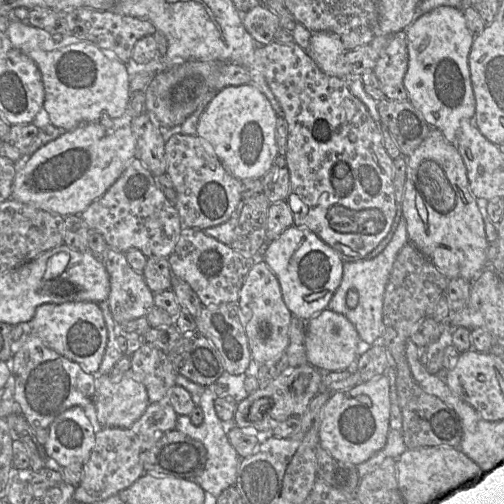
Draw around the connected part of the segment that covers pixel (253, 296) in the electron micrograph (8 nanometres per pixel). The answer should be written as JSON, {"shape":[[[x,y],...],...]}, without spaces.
{"shape":[[[265,262],[255,263],[251,267],[241,287],[237,305],[253,362],[258,365],[277,363],[289,345],[289,328],[293,315],[284,303],[278,279]]]}

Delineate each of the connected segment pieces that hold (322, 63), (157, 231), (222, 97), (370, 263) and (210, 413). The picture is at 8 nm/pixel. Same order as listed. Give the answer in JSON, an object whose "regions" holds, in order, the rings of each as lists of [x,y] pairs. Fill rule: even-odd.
{"regions":[[[[324,31],[312,32],[309,48],[305,51],[324,73],[344,78],[337,64],[346,50],[336,34]]],[[[137,158],[129,161],[118,180],[80,215],[89,230],[100,233],[110,248],[125,253],[136,248],[147,258],[168,258],[182,224],[178,211],[157,187],[154,175]]],[[[253,84],[228,86],[218,91],[197,124],[197,135],[213,147],[223,167],[235,178],[261,179],[278,153],[275,140],[277,115],[266,96]]],[[[401,218],[397,229],[386,248],[375,258],[370,260],[358,260],[344,262],[343,276],[339,287],[328,304],[328,309],[345,316],[355,327],[360,339],[370,345],[383,336],[383,300],[386,285],[388,283],[394,261],[399,251],[409,243],[406,220]],[[349,290],[358,293],[358,305],[351,309],[346,305],[346,295]]],[[[205,388],[199,402],[199,406],[204,414],[202,424],[195,426],[192,424],[189,416],[178,416],[175,430],[194,440],[200,441],[205,446],[207,450],[205,469],[196,479],[190,479],[189,481],[194,483],[197,482],[205,492],[218,497],[228,487],[236,487],[238,467],[241,458],[228,440],[227,425],[218,418],[214,407],[214,402],[215,395],[210,389]]]]}

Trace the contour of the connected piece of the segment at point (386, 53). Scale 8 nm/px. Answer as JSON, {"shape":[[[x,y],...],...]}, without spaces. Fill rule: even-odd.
{"shape":[[[401,30],[392,36],[392,40],[381,53],[373,68],[385,98],[396,101],[409,100],[404,86],[407,67],[406,30]]]}

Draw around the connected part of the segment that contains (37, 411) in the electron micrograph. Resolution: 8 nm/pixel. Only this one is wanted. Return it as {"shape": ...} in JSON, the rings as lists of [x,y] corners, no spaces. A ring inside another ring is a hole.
{"shape":[[[24,333],[17,342],[20,342],[20,349],[8,361],[15,382],[14,400],[20,405],[22,414],[32,428],[36,439],[44,446],[48,438],[49,427],[59,414],[74,406],[84,408],[93,402],[95,376],[85,373],[78,363],[45,346],[35,334]]]}

